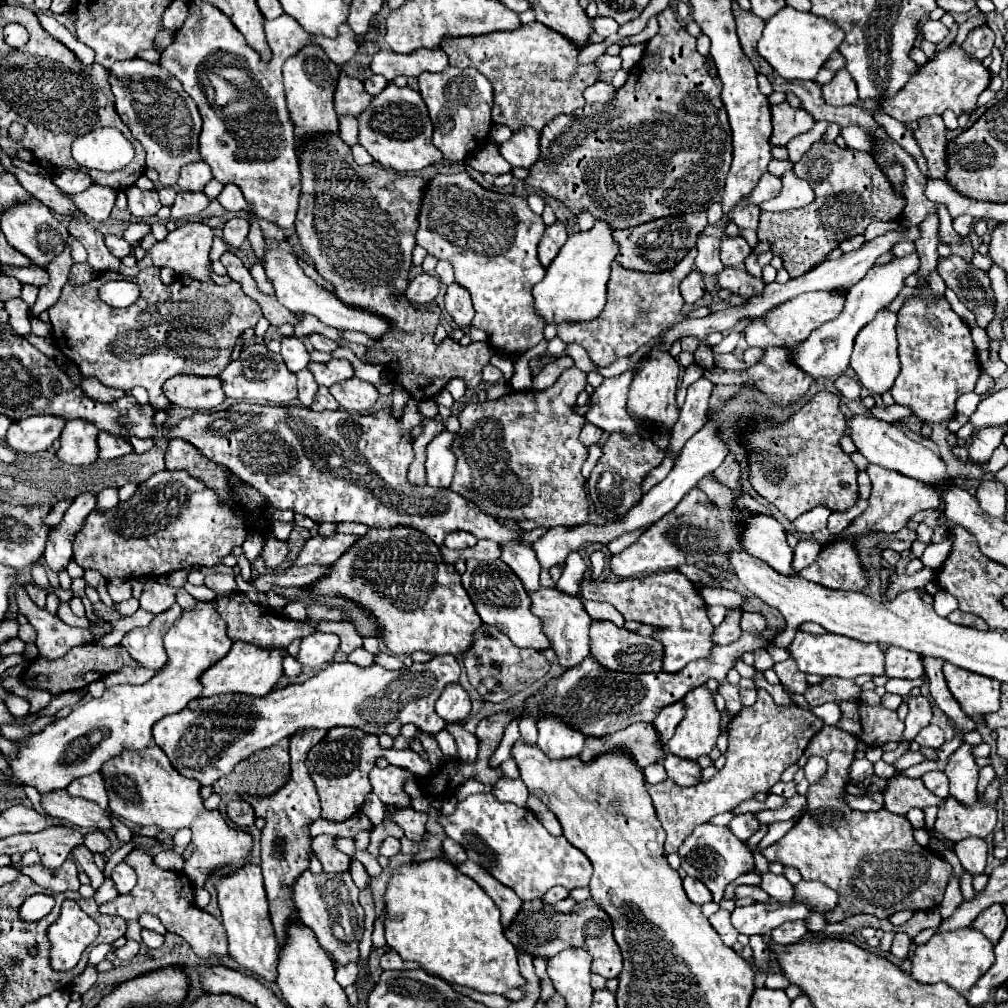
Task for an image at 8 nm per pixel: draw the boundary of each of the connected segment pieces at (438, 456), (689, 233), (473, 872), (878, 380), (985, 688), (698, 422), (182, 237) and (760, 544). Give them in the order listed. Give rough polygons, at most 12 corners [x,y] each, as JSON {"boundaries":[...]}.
{"boundaries":[[[455,434],[427,446],[427,484],[449,488],[455,472]],[[707,212],[615,230],[617,262],[671,270],[695,246]],[[465,860],[459,870],[473,878],[501,910],[501,924],[517,916],[521,900],[483,866]],[[879,310],[855,338],[851,368],[873,394],[901,372],[897,314]],[[943,666],[951,694],[967,716],[999,710],[997,680]],[[699,378],[687,388],[671,430],[665,460],[643,482],[645,492],[675,464],[687,438],[707,422],[713,384]],[[187,222],[147,250],[137,266],[169,266],[211,280],[213,230]],[[765,514],[739,534],[749,554],[779,574],[797,574],[785,528]]]}

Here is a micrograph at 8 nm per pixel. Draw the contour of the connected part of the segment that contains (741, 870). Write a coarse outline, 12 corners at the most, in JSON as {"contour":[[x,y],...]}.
{"contour":[[699,824],[679,846],[681,868],[723,898],[751,872],[751,850],[727,826]]}

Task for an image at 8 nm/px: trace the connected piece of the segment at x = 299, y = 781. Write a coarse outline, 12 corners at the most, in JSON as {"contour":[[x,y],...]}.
{"contour":[[327,730],[289,738],[289,782],[249,800],[265,818],[261,868],[279,944],[297,918],[319,798],[305,756]]}

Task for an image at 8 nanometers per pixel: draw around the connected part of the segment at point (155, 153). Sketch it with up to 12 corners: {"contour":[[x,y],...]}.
{"contour":[[115,62],[115,110],[161,186],[199,162],[201,116],[181,82]]}

